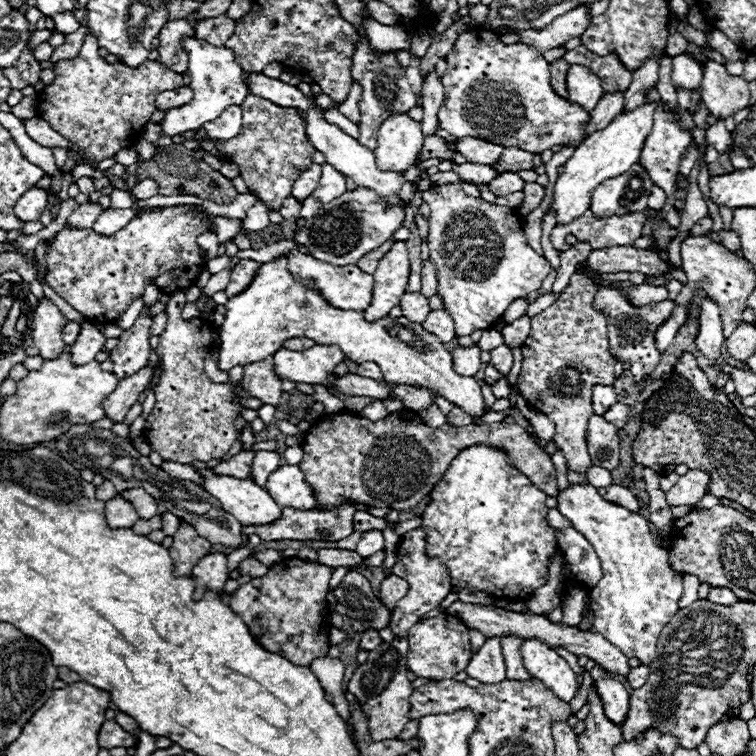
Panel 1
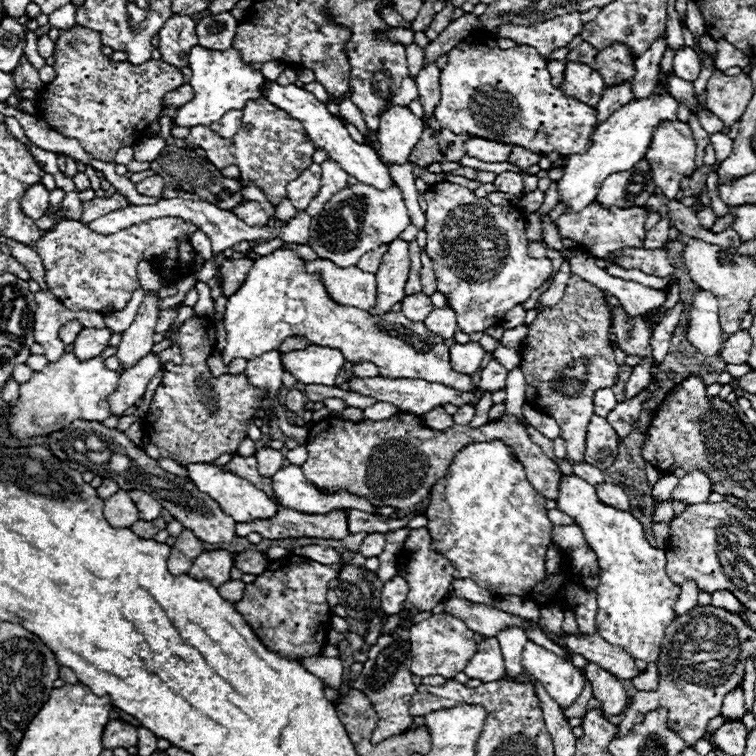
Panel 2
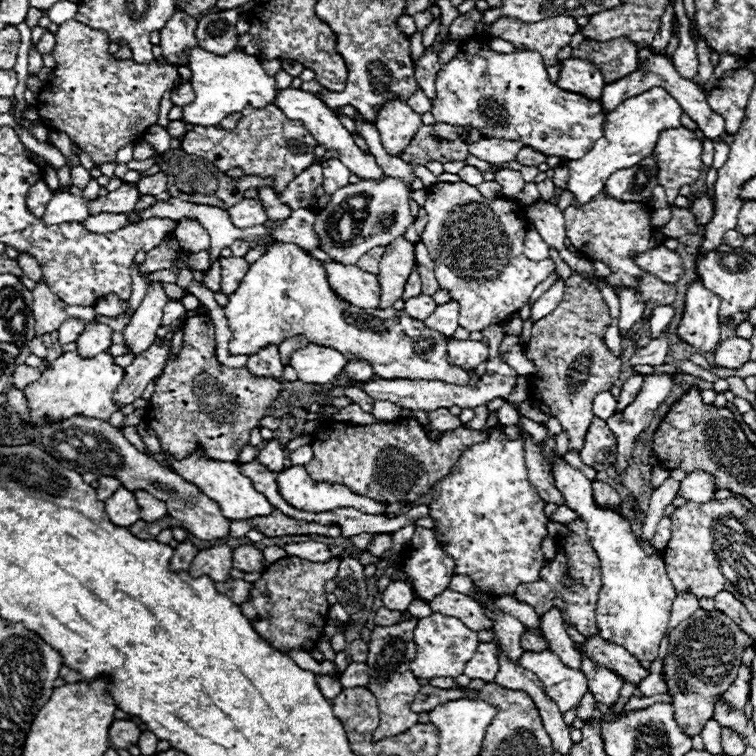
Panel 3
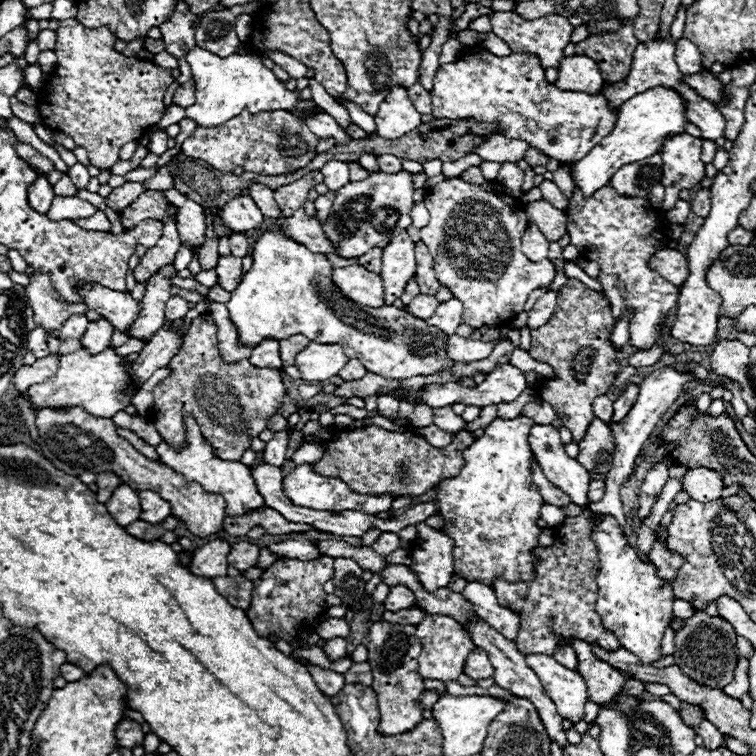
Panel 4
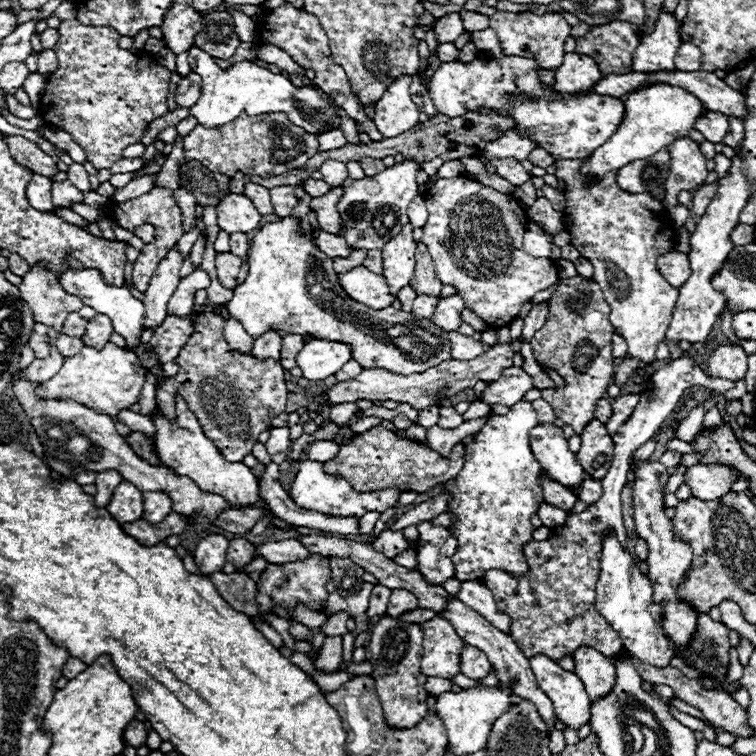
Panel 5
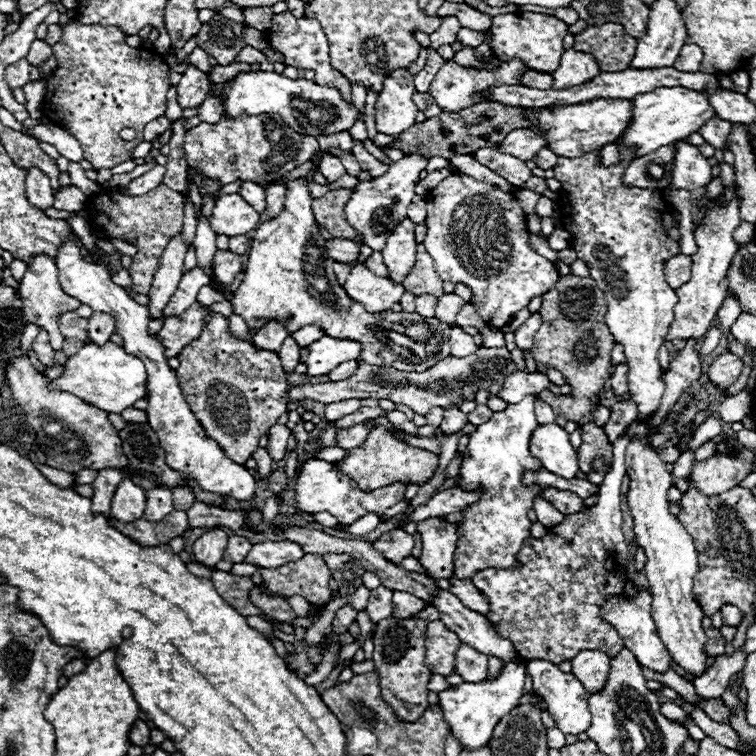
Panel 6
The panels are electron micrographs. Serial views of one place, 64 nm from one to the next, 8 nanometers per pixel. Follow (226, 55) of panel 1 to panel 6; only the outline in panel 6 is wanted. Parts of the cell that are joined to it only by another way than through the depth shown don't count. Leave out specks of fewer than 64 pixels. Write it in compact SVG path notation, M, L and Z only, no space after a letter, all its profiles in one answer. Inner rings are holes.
M194 48L192 52L190 52L190 64L194 64L196 68L200 68L202 72L210 72L210 62L208 62L208 56L206 56L206 52L202 50L202 48ZM250 72L250 74L238 74L234 78L234 86L228 88L224 92L226 100L218 102L218 96L208 96L204 100L204 104L200 104L198 108L198 118L202 122L214 124L220 120L222 116L222 108L226 106L230 116L238 116L238 114L248 114L248 116L256 116L256 114L280 114L282 120L294 130L300 132L302 136L330 136L336 132L344 132L350 130L354 126L354 122L358 120L358 116L362 116L362 112L354 106L348 104L342 98L342 92L338 88L332 86L320 86L314 80L306 80L306 78L286 78L282 74L276 72Z

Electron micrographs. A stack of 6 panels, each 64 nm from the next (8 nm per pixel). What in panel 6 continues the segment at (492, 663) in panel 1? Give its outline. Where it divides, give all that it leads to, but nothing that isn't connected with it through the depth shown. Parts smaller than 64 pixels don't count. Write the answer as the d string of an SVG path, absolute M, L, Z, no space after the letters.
M460 644L460 648L456 650L454 672L460 674L466 682L480 682L486 678L488 672L488 658L486 654L470 648L468 644Z

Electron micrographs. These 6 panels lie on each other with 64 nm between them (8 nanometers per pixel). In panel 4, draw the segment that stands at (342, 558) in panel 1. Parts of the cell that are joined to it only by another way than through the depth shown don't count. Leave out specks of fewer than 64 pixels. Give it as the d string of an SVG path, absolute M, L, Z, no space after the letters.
M286 540L286 542L278 542L278 544L270 544L268 550L272 554L276 554L280 560L282 558L314 560L316 556L320 556L316 546L312 542L306 542L306 540Z

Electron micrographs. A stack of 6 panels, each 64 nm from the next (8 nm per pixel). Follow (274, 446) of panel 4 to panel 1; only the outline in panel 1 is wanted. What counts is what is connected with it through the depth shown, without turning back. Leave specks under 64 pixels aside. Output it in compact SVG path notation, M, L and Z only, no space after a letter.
M258 450L256 452L256 458L254 458L254 464L252 464L252 476L254 476L254 482L264 486L268 476L278 468L282 466L282 456L278 452L266 452L266 450Z

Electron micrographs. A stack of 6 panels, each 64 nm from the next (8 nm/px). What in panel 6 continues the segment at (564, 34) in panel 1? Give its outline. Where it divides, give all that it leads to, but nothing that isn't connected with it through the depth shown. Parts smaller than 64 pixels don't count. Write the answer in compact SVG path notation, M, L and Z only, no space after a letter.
M532 12L502 14L492 18L492 34L494 34L492 50L494 50L494 56L502 62L518 58L524 64L528 64L530 70L552 74L560 66L560 58L564 52L562 38L566 32L568 32L568 26L554 16L532 14Z

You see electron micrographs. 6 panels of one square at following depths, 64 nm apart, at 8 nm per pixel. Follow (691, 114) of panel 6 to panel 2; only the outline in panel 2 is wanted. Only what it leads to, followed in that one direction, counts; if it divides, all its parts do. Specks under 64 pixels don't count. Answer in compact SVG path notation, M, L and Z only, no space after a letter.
M654 92L642 100L630 100L628 104L618 108L614 114L608 116L608 120L604 120L596 128L588 152L580 156L570 156L566 160L564 176L558 180L560 200L566 200L568 208L574 212L584 210L596 198L598 188L610 174L630 170L634 168L634 164L644 160L656 126L664 120L678 120L676 114L678 114L678 102L672 96L660 92Z

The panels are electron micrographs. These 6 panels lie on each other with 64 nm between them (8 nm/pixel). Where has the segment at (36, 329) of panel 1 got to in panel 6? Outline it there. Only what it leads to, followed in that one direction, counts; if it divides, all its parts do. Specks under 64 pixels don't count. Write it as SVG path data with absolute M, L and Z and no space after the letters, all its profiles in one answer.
M38 254L38 256L32 258L32 262L28 262L26 274L24 274L22 282L20 282L20 292L22 292L22 316L24 316L24 320L30 322L30 324L44 326L48 330L51 347L56 351L61 350L64 338L62 338L56 318L62 312L76 310L80 306L80 302L62 292L60 282L58 282L58 268L56 268L56 264L54 264L54 260L50 256Z

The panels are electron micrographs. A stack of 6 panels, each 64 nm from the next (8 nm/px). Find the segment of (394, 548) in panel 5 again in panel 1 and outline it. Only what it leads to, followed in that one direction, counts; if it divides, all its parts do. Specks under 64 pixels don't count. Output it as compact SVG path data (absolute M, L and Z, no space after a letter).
M366 532L366 534L360 538L358 546L356 546L356 552L358 552L362 558L368 558L368 556L380 552L380 550L384 550L384 538L382 538L380 532Z

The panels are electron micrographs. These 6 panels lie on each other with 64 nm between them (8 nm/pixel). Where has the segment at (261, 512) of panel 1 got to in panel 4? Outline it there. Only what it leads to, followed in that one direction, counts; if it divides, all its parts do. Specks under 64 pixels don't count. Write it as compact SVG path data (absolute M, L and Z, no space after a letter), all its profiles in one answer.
M184 414L184 428L186 428L186 444L184 444L182 452L174 450L166 442L160 442L156 446L156 452L158 452L158 458L162 464L168 464L174 472L182 474L186 480L198 482L206 492L220 494L226 500L226 514L230 514L230 516L238 516L238 514L244 514L246 510L256 510L256 508L264 506L264 498L256 490L256 482L254 482L248 466L244 466L242 462L228 462L228 460L218 458L212 452L210 442L206 442L206 438L200 434L200 426L196 424L196 420L190 414Z

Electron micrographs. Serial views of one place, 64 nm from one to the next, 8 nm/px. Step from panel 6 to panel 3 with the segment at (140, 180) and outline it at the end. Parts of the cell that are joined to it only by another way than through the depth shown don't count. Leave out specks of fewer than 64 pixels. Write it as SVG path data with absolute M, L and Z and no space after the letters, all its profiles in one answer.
M122 184L118 190L110 192L104 198L96 198L92 200L90 206L90 214L98 214L98 212L110 212L110 214L120 214L120 212L130 212L136 204L140 196L140 190L136 184Z

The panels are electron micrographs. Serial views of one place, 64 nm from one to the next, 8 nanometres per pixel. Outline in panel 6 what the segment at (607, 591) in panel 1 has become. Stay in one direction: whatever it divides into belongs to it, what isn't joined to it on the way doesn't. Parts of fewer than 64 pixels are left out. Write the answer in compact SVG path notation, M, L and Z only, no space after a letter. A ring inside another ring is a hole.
M540 424L532 432L530 454L540 460L544 470L556 476L576 478L578 452L570 444L570 434L558 424ZM638 588L638 596L628 600L626 594L622 598L610 598L606 604L604 604L604 618L616 628L618 636L622 638L624 646L628 650L634 652L636 660L644 666L644 668L650 668L654 672L666 672L672 664L672 656L668 654L666 646L660 642L660 636L656 632L656 624L654 624L654 618L652 618L652 608L650 608L650 602L652 602L652 596L650 592L642 592Z

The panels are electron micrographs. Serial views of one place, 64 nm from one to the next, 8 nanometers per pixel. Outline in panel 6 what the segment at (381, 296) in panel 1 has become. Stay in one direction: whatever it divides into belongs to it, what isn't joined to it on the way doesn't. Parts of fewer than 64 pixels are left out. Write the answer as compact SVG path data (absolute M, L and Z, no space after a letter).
M404 218L400 226L388 236L386 246L382 250L384 264L388 266L390 280L402 282L404 276L410 272L416 256L416 240L414 240L414 222Z

